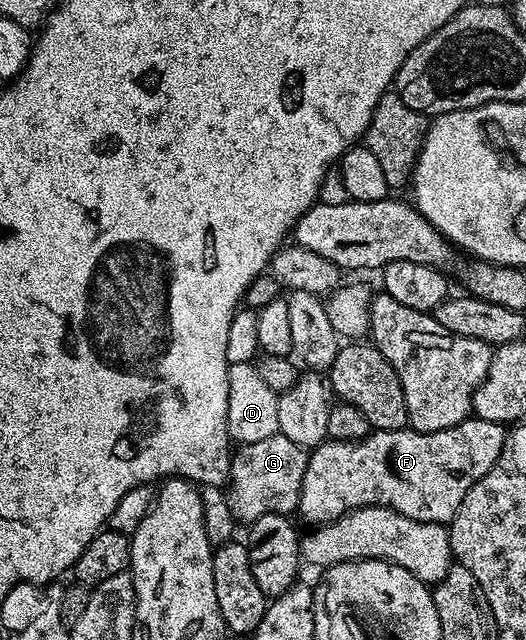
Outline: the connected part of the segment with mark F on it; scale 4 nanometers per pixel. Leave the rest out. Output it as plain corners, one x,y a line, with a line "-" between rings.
481,417
458,423
446,431
420,433
417,429
381,429
373,431
361,441
333,441
317,445
308,453
306,475
302,479
300,507
298,517
309,521
309,526
326,525
339,517
352,512
353,509
364,509
368,505
384,505
387,509
398,511
415,521
438,523
447,526
454,519
466,491
494,467
498,455
504,446
506,429
493,421
484,421

